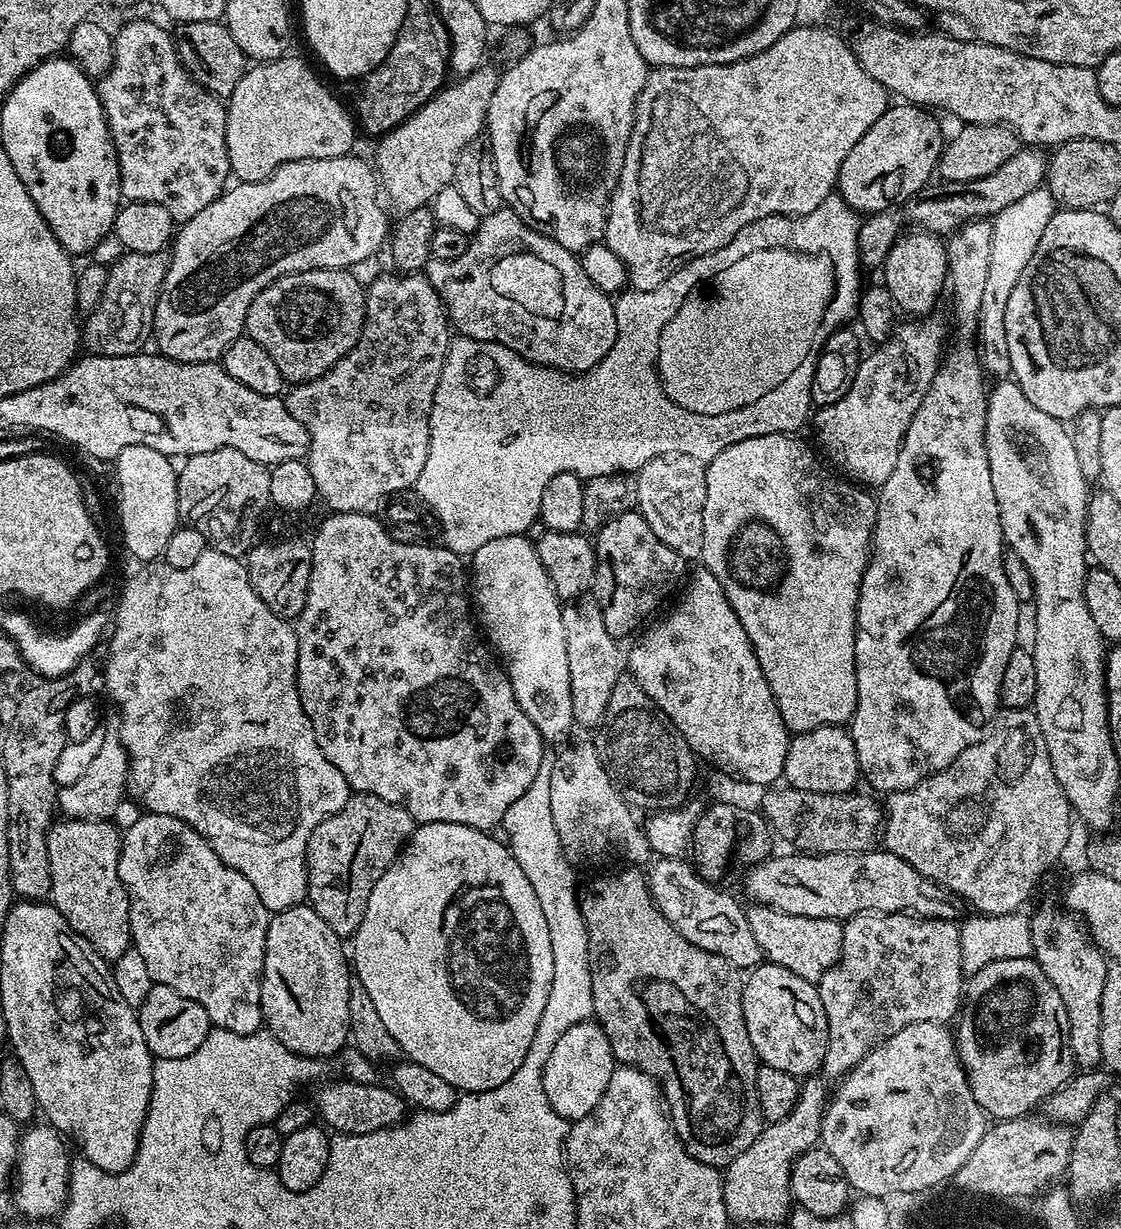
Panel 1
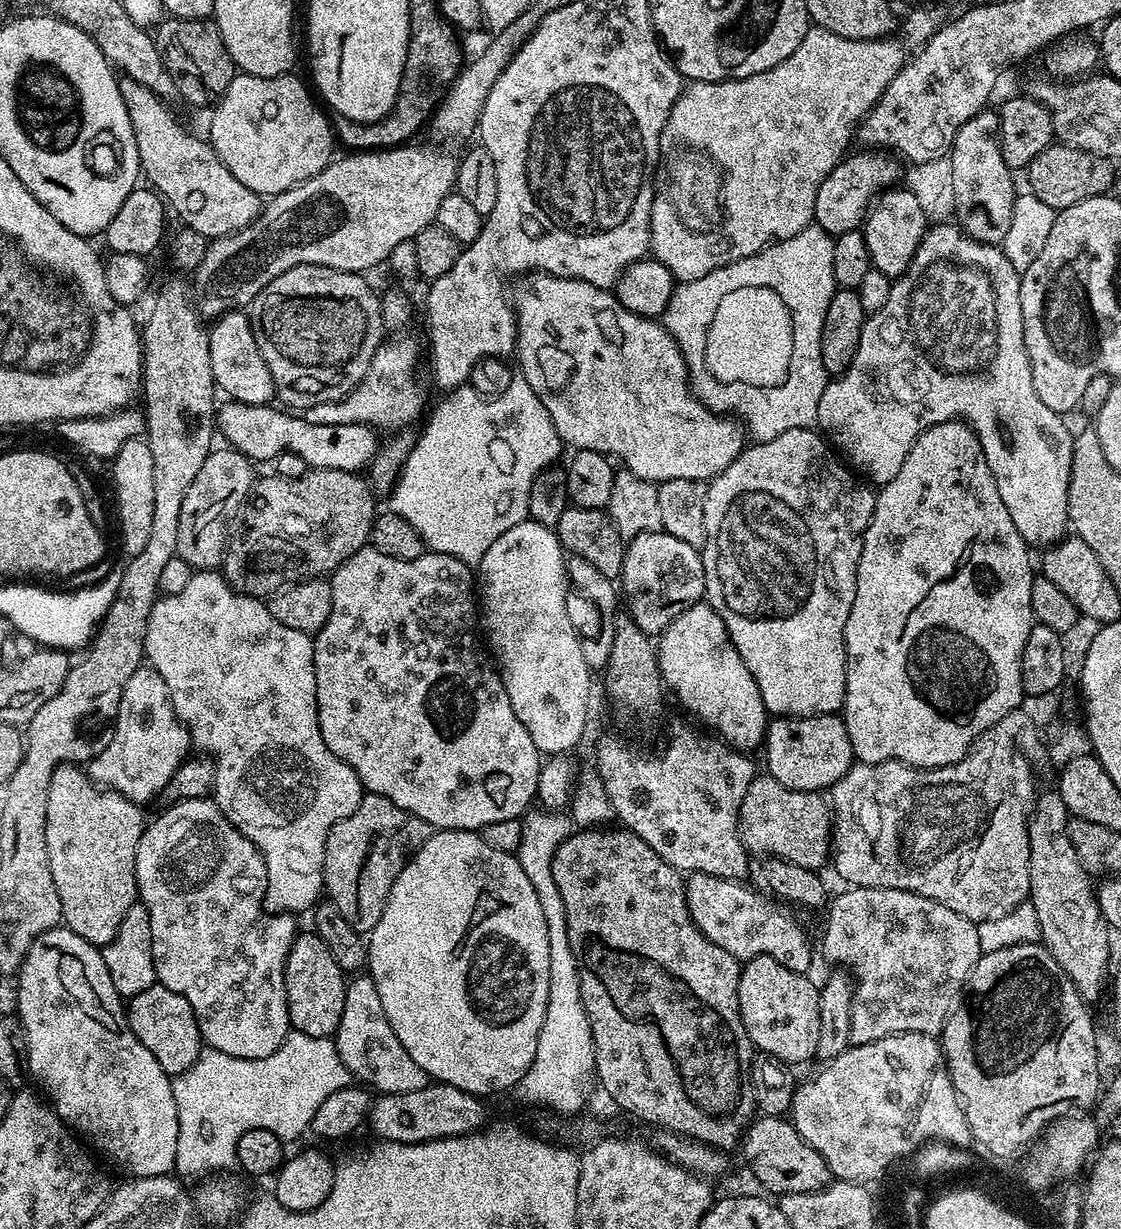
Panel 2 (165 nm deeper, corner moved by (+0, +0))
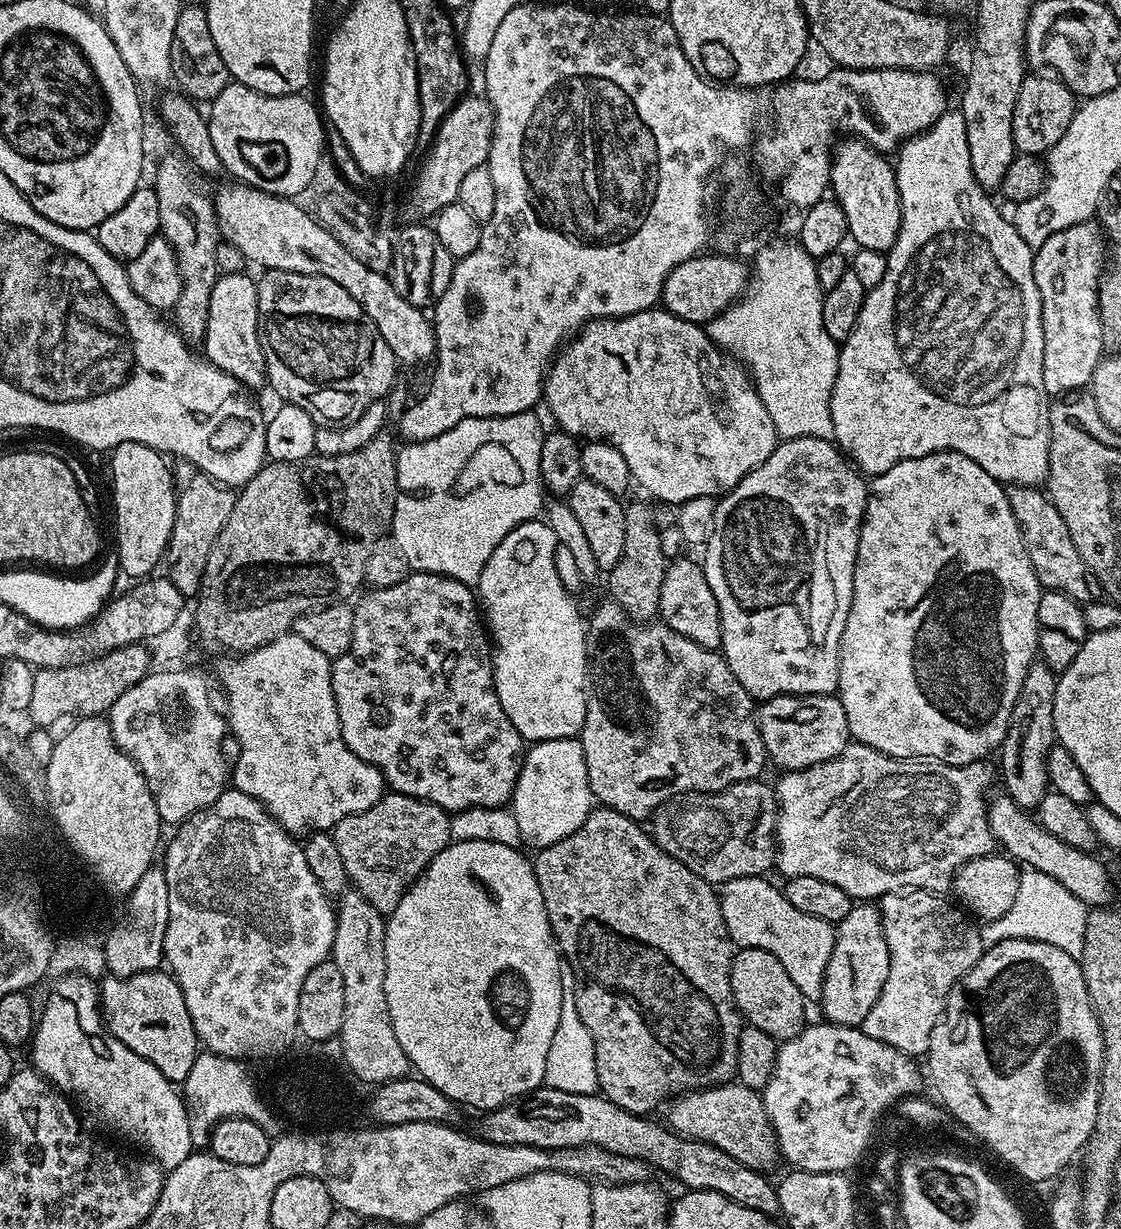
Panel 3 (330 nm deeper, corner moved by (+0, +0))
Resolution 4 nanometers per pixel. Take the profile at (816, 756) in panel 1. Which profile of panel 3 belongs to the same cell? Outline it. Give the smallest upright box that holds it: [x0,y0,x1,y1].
[758,695,850,772]

